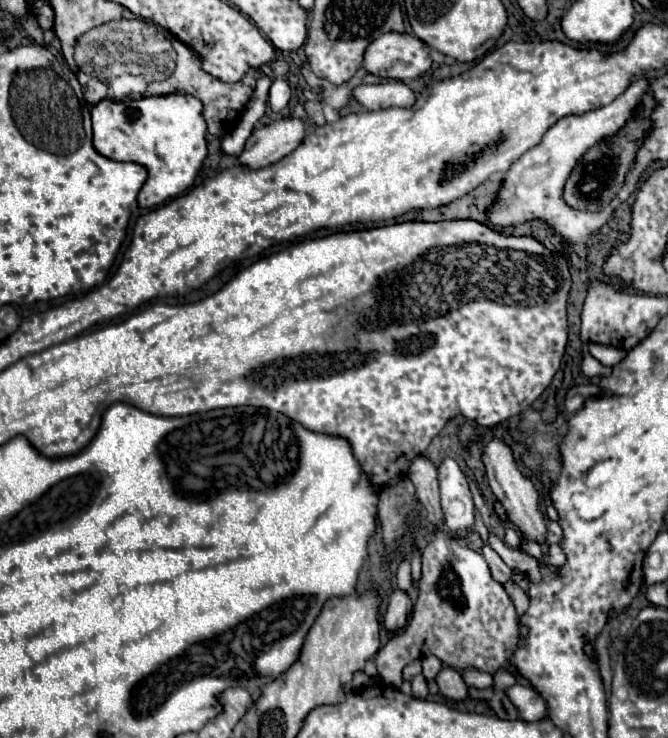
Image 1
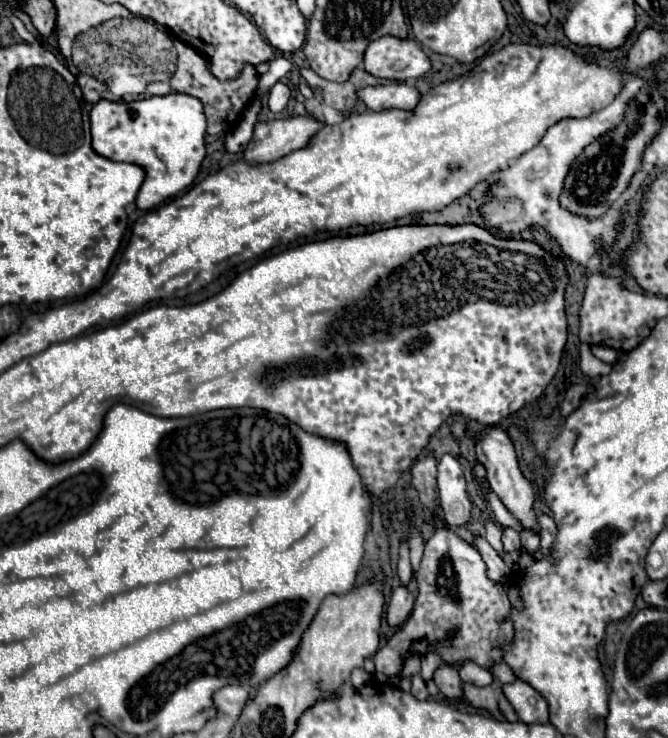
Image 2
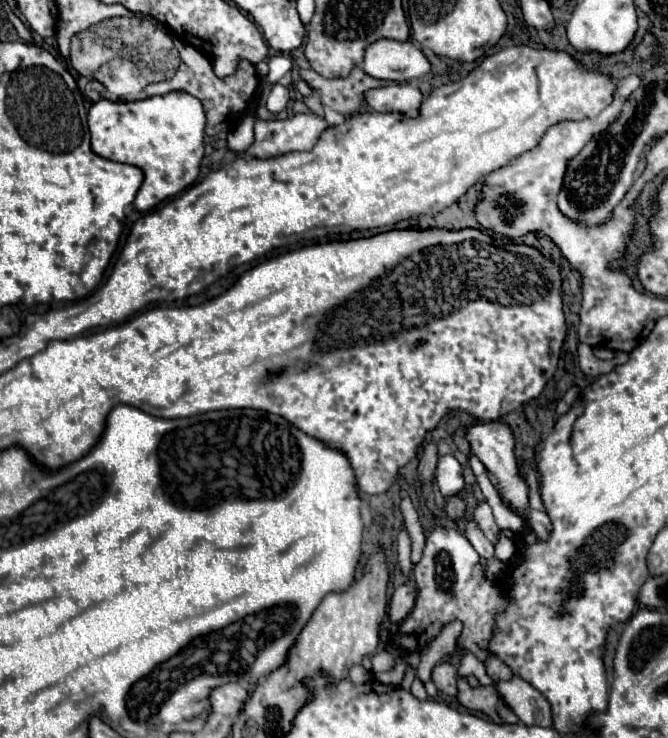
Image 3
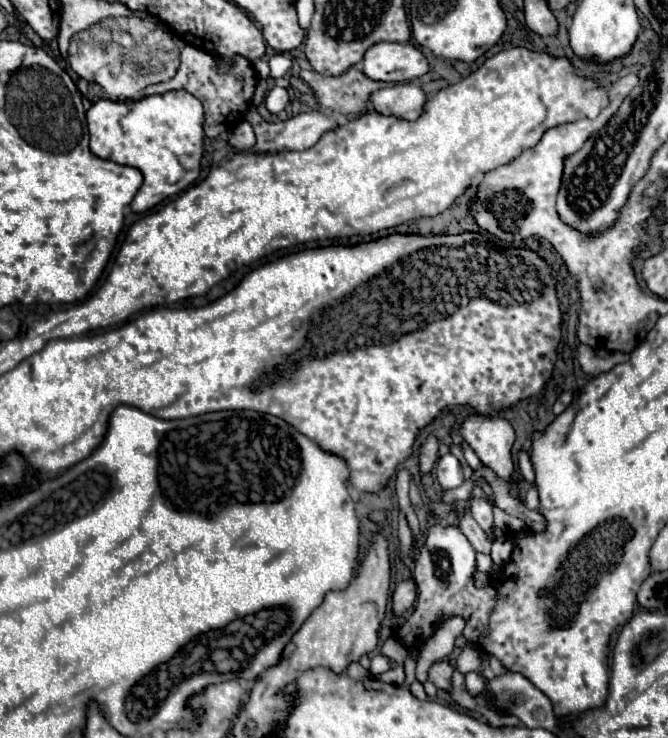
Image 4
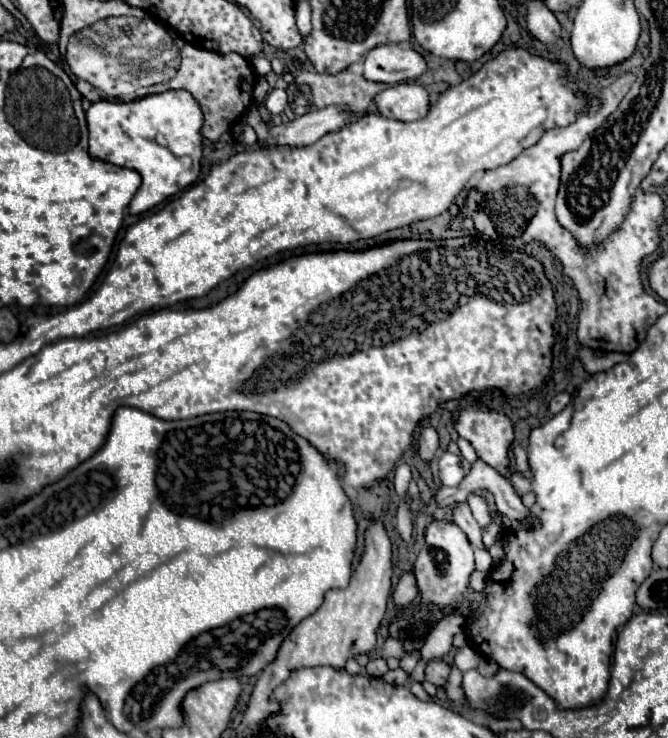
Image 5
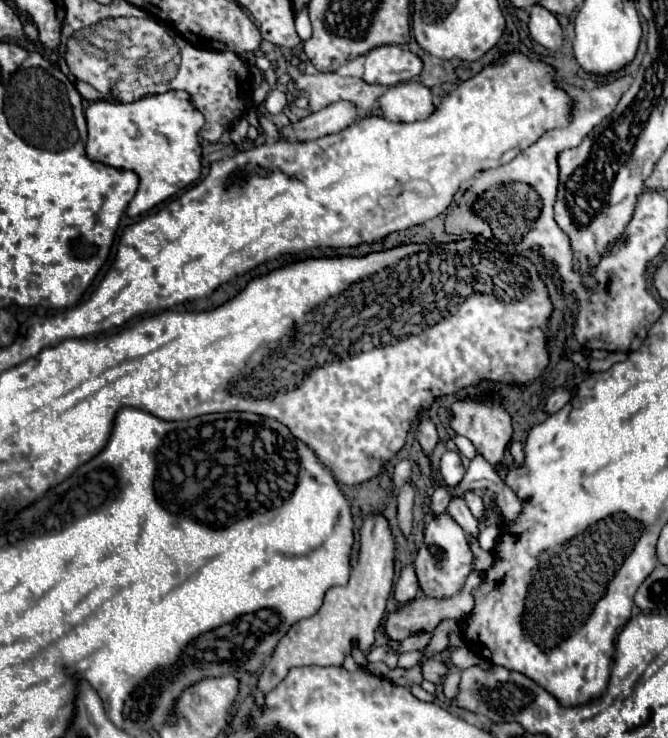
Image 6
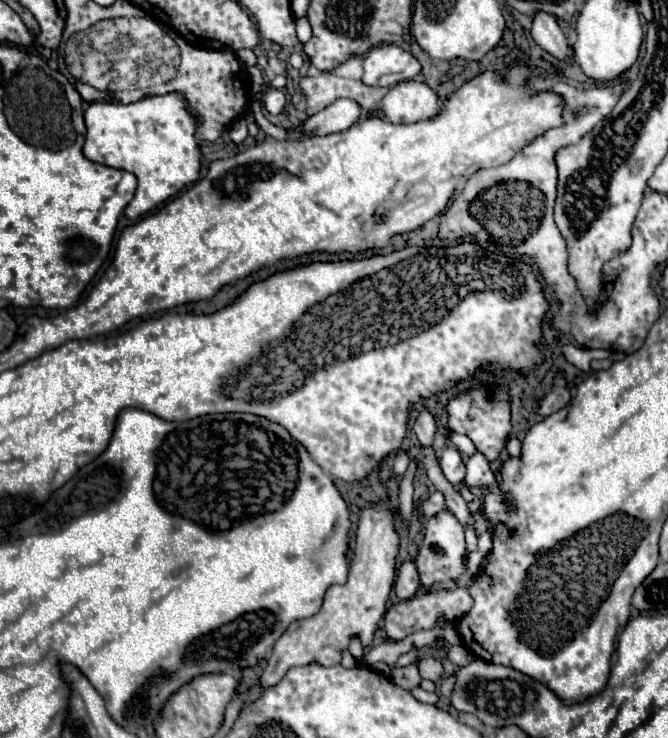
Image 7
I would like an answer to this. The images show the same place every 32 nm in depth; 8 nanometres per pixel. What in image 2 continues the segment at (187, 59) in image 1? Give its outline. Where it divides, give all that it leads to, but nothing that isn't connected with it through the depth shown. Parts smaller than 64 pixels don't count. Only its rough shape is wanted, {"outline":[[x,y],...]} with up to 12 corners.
{"outline":[[174,40],[178,68],[144,96],[168,92],[204,104],[208,134],[224,134],[246,110],[256,68],[222,82],[192,46]]}

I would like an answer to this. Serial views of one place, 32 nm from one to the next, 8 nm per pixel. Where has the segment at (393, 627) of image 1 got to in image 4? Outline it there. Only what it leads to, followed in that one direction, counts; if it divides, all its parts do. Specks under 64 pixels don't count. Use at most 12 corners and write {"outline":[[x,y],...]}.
{"outline":[[404,580],[392,594],[392,612],[402,618],[416,602],[414,580]]}

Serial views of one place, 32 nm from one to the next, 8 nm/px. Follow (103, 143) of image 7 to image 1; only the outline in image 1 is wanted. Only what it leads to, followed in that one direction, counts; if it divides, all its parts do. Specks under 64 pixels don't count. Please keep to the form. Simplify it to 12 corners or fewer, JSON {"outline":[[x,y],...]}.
{"outline":[[186,94],[102,100],[93,146],[146,166],[154,208],[206,158],[202,104]]}

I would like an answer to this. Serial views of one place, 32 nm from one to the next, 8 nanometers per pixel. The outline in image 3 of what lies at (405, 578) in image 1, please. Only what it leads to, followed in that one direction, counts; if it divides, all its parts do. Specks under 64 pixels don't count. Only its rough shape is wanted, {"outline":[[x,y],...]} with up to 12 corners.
{"outline":[[398,536],[398,566],[404,578],[412,572],[410,538]]}

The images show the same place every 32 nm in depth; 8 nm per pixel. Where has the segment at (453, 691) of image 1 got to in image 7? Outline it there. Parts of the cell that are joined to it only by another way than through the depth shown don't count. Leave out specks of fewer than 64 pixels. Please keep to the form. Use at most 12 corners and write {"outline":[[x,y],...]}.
{"outline":[[420,658],[420,676],[438,682],[444,666],[434,658]]}

